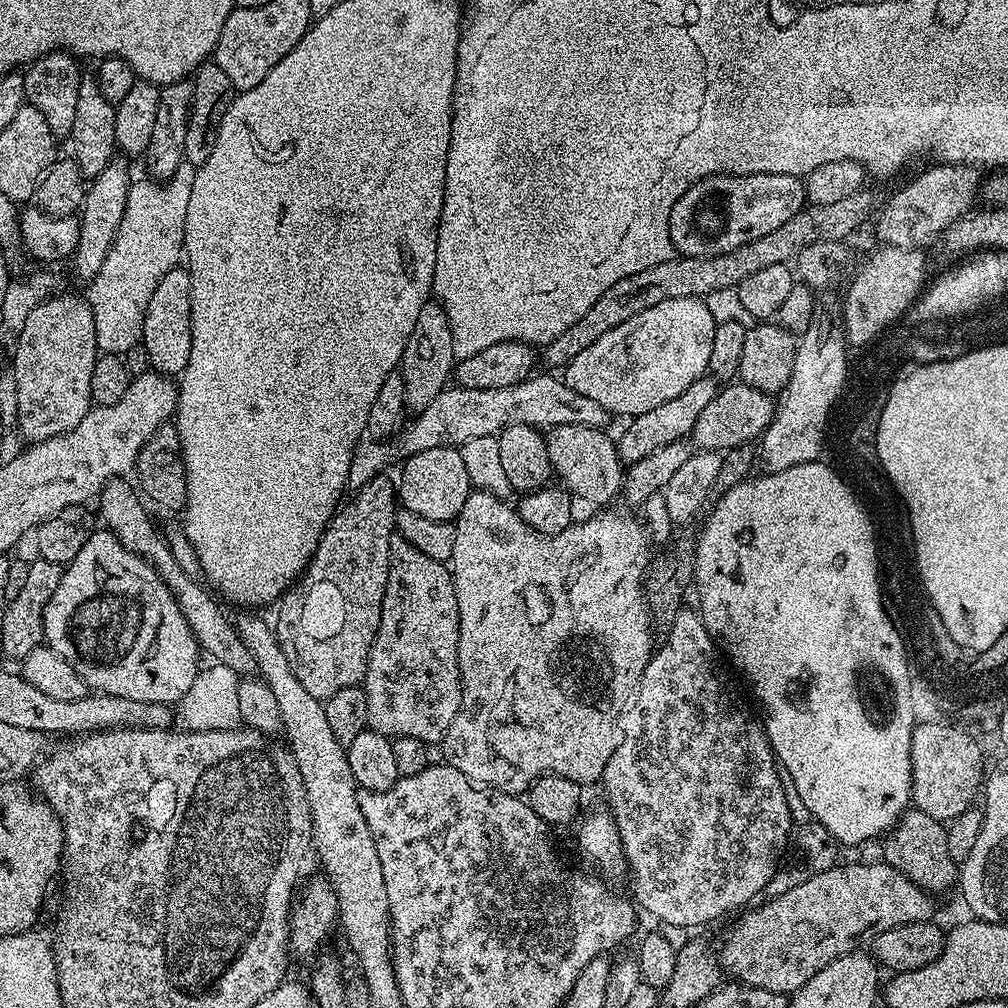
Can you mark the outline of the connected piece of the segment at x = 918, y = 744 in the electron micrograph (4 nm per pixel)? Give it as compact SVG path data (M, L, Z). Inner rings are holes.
M917 723L912 729L910 758L912 759L911 803L922 814L941 822L951 822L977 803L986 776L984 756L976 745L977 737L959 726Z

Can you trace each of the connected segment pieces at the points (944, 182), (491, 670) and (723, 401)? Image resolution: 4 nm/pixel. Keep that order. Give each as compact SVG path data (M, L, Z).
M944 162L925 170L921 176L904 184L888 200L880 214L880 236L887 246L923 249L931 236L939 237L954 221L971 213L976 200L976 191L982 186L982 176L975 167L963 162Z
M473 490L469 492L466 502L462 506L460 515L454 521L456 533L454 534L454 550L450 561L450 571L452 573L452 581L454 582L454 594L458 598L458 614L460 615L460 633L458 634L458 662L460 663L460 709L454 718L454 722L450 722L450 730L446 730L442 741L442 749L444 748L443 759L450 766L454 766L458 770L462 770L462 774L466 774L475 784L487 786L489 789L498 792L511 792L513 794L527 793L529 786L535 782L540 776L561 776L562 778L570 778L581 786L587 786L601 779L604 774L606 762L610 762L610 754L614 754L616 749L616 741L618 739L618 725L620 722L620 714L622 711L622 703L624 692L627 694L635 693L636 687L640 684L642 674L646 670L648 660L653 654L654 643L652 644L652 624L648 621L650 615L650 605L645 595L646 573L649 570L650 555L648 556L648 542L650 543L650 533L647 527L639 519L635 520L632 516L627 516L624 512L608 512L612 510L600 510L597 516L592 516L589 520L581 522L573 522L566 530L562 530L562 534L554 534L547 536L538 530L534 530L530 526L526 526L526 522L522 522L522 518L517 514L515 507L511 503L505 502L501 497L496 496L493 492L483 490Z
M732 382L721 387L716 393L714 402L698 414L698 422L694 422L690 433L691 439L708 440L707 451L724 454L731 448L743 448L759 441L765 430L770 427L776 417L778 404L769 393L760 388L754 388L751 384Z

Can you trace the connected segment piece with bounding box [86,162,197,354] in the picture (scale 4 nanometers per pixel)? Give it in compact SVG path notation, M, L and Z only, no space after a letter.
M185 162L178 166L178 170L174 170L170 179L163 182L147 182L148 184L142 185L141 188L139 183L129 184L126 210L118 226L118 234L106 254L106 262L102 262L102 270L98 270L91 277L92 285L89 286L88 292L86 291L88 305L94 314L96 347L101 353L123 354L143 341L146 306L154 295L154 289L182 260L186 206L190 202L190 189L194 187L196 170L197 165Z

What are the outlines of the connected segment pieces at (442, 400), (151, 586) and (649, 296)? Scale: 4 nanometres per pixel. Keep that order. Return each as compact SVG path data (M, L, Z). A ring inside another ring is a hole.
M550 372L546 374L535 373L526 380L515 383L514 386L494 387L487 390L470 390L459 386L449 386L443 388L438 394L438 398L434 398L434 402L430 402L430 406L426 406L421 412L415 413L396 433L391 443L381 442L371 438L365 439L357 444L352 461L350 462L350 474L348 475L348 488L355 490L366 486L366 482L370 482L374 477L381 475L385 471L384 468L392 459L397 462L403 462L408 457L418 454L422 450L434 450L435 448L451 448L453 446L461 446L472 438L486 437L498 434L507 425L526 424L532 427L553 428L564 424L584 424L592 427L604 428L610 421L609 415L605 409L590 398L569 388L565 379L554 377Z
M109 530L101 531L93 531L87 542L82 546L82 550L78 550L78 554L74 554L71 562L61 571L60 579L55 581L53 588L56 589L53 590L52 596L50 592L50 595L45 599L44 644L52 648L54 654L66 658L66 662L70 662L70 666L74 666L74 670L78 670L78 674L84 679L85 685L97 693L106 696L121 696L131 700L154 702L155 704L175 705L194 686L196 675L202 668L202 663L200 663L200 658L202 658L201 647L197 644L196 637L191 632L190 626L187 625L186 618L180 611L178 602L167 588L166 582L156 573L154 565L149 564L147 560L144 560L138 554L126 550L113 532Z
M868 190L855 192L850 198L842 198L842 202L830 202L830 206L818 206L808 204L801 208L790 222L778 226L778 230L765 234L754 242L746 242L746 246L738 246L738 250L730 250L726 254L717 256L680 256L662 262L653 268L642 270L638 274L630 274L630 278L622 278L622 282L614 282L594 306L570 326L558 338L549 340L542 348L542 360L549 364L549 369L563 369L586 346L598 342L606 330L614 330L614 326L622 326L626 318L634 318L634 314L640 314L642 310L650 310L650 306L658 306L658 302L670 298L707 298L715 291L730 290L736 288L742 282L742 278L750 278L758 270L765 266L778 266L795 261L799 252L816 242L830 242L831 240L847 241L848 235L855 228L860 228L868 220L872 207L876 204L874 197Z

